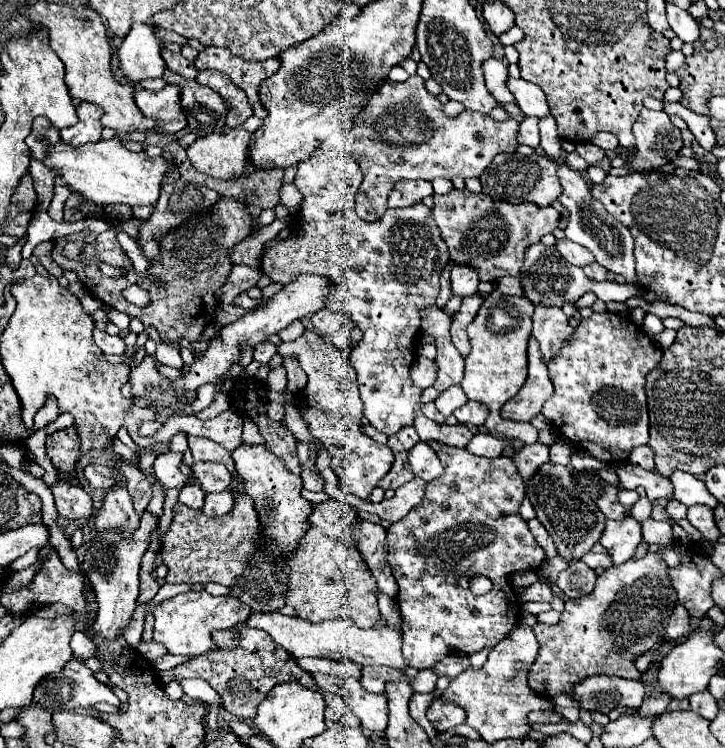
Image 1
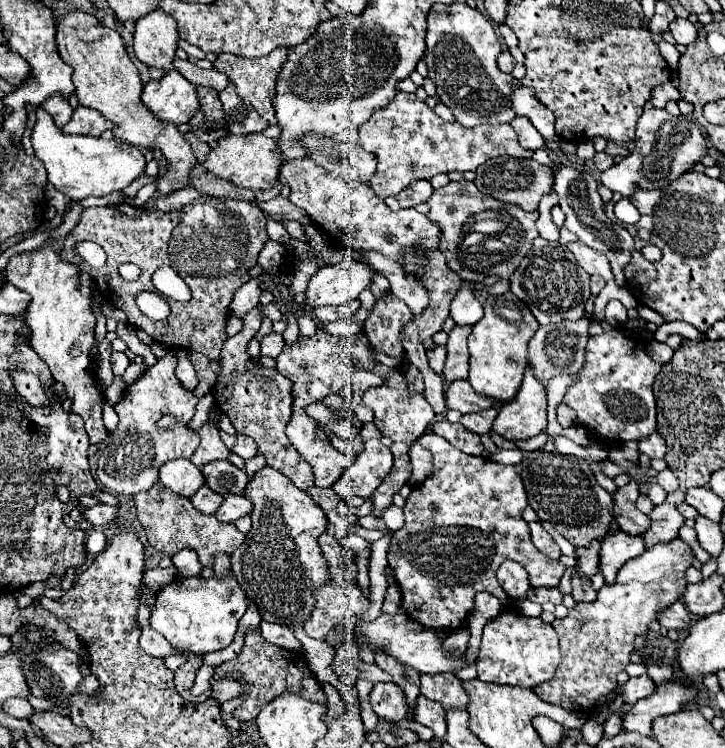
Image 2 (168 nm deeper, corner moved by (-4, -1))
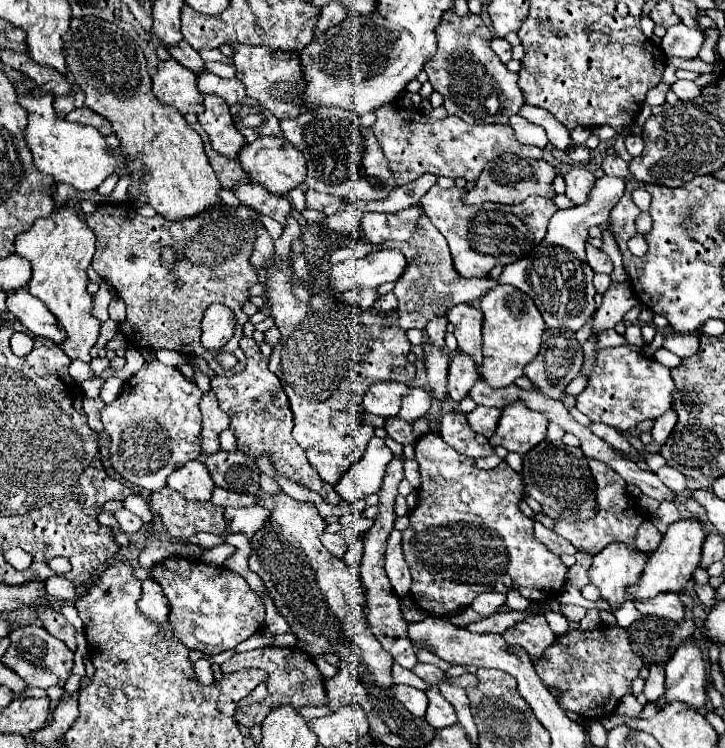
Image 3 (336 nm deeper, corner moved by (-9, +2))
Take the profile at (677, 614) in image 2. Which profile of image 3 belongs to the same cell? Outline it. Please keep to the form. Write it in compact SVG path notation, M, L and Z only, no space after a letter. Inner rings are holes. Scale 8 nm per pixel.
M662 592L650 600L634 600L634 604L646 616L662 616L674 622L680 622L684 616L684 606L678 594L672 594L672 592Z

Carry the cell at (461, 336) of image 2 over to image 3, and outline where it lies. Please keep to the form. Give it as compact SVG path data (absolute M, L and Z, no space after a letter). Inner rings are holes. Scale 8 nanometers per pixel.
M456 352L452 356L450 372L448 372L450 398L454 402L460 402L464 396L468 396L470 388L478 378L480 376L478 376L478 370L474 368L474 360L470 360L470 356L462 356L460 352Z

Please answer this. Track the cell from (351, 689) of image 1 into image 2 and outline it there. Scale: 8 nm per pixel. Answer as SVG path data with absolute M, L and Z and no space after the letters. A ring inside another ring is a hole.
M375 683L369 695L371 709L377 717L387 721L401 721L405 719L405 695L393 683Z

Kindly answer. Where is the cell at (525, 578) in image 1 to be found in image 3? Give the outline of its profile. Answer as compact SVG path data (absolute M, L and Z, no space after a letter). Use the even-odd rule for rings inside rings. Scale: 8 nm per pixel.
M508 592L506 594L506 608L510 610L526 610L530 606L530 602L524 596L518 596L518 592Z

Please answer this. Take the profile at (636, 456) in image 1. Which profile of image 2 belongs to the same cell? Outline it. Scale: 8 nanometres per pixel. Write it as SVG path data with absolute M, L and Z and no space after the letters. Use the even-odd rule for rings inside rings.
M653 433L649 439L643 439L639 443L639 453L647 455L649 459L663 459L665 457L665 441L661 439L661 435Z

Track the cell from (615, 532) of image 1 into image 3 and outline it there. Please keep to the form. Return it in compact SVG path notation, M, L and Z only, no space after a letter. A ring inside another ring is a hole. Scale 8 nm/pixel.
M610 544L610 548L594 556L588 570L590 582L600 590L602 600L606 600L612 610L630 600L626 588L638 584L646 560L644 552L630 550L624 544Z

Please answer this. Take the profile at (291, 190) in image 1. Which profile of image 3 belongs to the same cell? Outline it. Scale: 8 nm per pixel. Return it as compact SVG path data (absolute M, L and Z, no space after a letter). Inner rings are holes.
M236 182L232 186L232 192L244 206L254 208L258 214L266 214L266 216L278 220L282 226L286 224L286 216L290 212L290 202L284 196L276 196L276 194L268 192L258 182Z

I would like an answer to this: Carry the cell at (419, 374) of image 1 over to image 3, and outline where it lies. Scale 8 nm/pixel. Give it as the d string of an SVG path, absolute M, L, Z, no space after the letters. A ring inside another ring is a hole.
M436 316L434 320L430 320L430 324L426 324L428 340L430 340L434 346L444 346L446 324L448 324L448 318L446 318L446 316Z

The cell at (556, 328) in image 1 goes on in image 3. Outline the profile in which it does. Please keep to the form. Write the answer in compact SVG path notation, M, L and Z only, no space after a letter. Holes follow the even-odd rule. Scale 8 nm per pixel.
M554 332L554 334L546 334L542 348L538 352L538 356L526 366L524 376L536 386L536 390L540 394L544 394L546 398L552 400L562 400L564 398L564 388L566 384L580 372L582 368L582 346L578 344L578 340L574 338L574 332Z

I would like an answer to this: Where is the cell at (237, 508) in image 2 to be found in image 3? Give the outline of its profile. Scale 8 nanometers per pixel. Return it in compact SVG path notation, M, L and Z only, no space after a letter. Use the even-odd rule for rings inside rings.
M254 504L248 508L226 508L224 518L228 522L230 534L242 532L248 538L252 538L258 530L266 526L266 522L270 520L270 512L264 506Z

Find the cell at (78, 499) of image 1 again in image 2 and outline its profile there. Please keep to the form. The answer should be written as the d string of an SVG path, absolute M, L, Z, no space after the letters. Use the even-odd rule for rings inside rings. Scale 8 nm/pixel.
M103 503L83 511L83 519L85 519L87 523L91 523L93 527L103 527L103 525L111 523L115 517L117 517L117 507L103 505Z

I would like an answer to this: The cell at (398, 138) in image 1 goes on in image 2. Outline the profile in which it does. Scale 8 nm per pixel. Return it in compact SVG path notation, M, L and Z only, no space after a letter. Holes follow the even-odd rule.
M397 91L395 99L383 107L377 109L371 119L367 123L363 123L359 127L359 145L373 153L377 157L377 171L369 181L369 187L375 191L375 195L379 199L387 199L397 195L401 189L405 189L409 183L417 181L417 179L431 179L437 173L451 173L451 171L475 171L479 165L483 165L485 161L499 157L499 155L509 155L509 157L519 157L519 159L529 159L533 157L533 151L523 149L517 141L517 133L513 131L511 125L477 125L477 127L463 127L461 123L453 121L441 121L441 117L427 107L425 101L421 101L415 93L403 93Z

